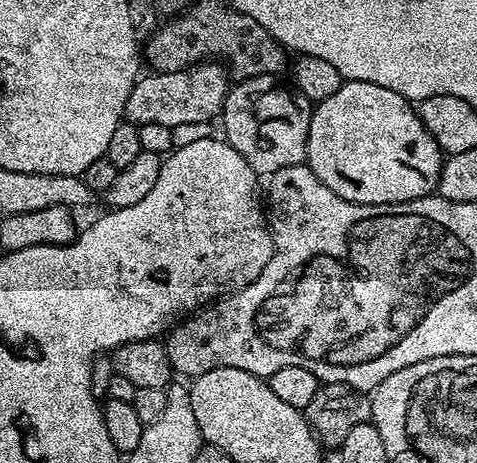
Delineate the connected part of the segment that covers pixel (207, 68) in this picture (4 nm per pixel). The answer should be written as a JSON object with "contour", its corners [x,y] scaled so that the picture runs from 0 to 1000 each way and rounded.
{"contour":[[[434,130],[377,160],[314,156],[291,166],[277,190],[264,227],[262,261],[283,272],[344,268],[363,274],[373,268],[447,266],[465,244],[486,177],[472,140]]]}

